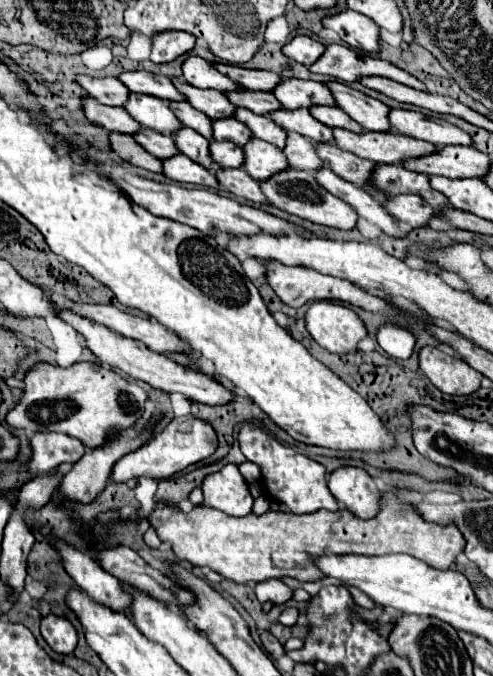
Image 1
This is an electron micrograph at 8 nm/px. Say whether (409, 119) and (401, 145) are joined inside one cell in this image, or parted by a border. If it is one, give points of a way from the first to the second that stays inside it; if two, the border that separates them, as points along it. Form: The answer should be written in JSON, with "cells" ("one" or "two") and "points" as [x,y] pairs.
{"cells":"two","points":[[391,131],[399,132],[404,136],[411,136],[418,140],[425,140],[438,148]]}

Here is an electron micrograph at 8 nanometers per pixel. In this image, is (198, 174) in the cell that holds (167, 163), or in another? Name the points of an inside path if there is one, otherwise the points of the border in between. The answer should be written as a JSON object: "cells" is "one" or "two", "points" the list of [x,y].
{"cells":"one","points":[[183,171]]}

